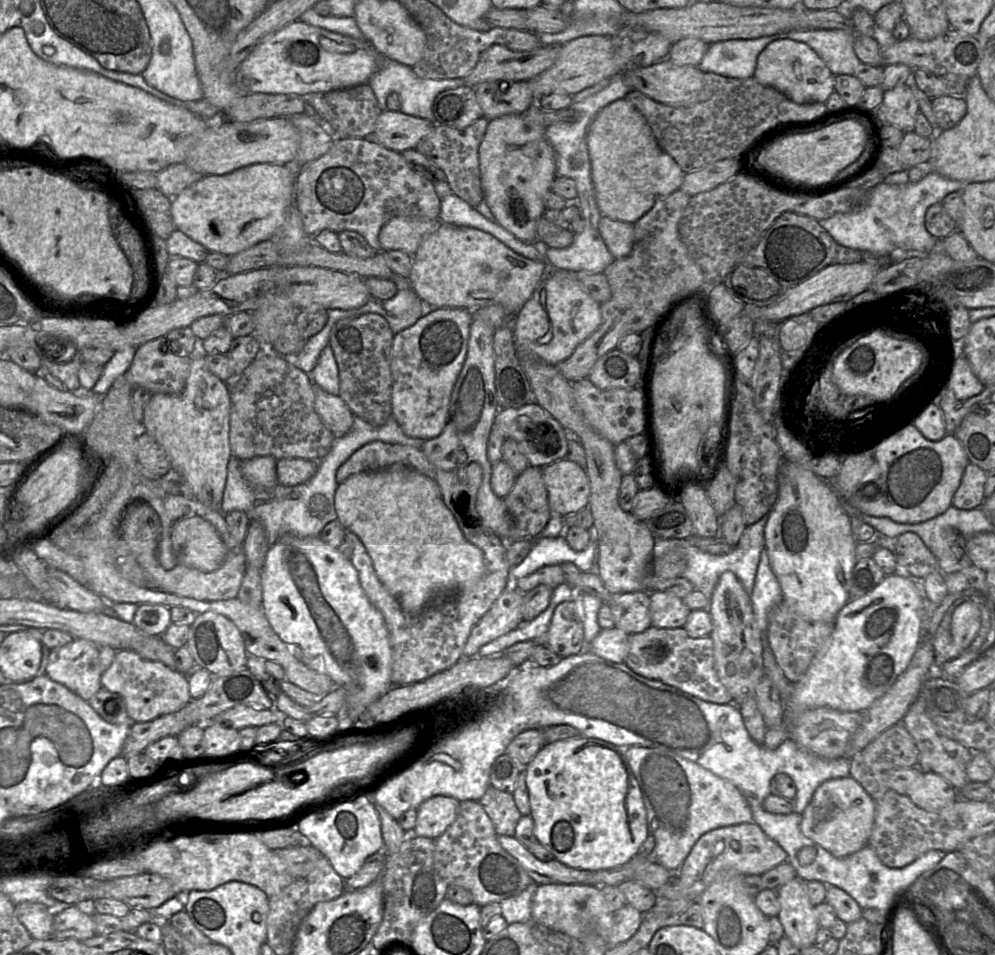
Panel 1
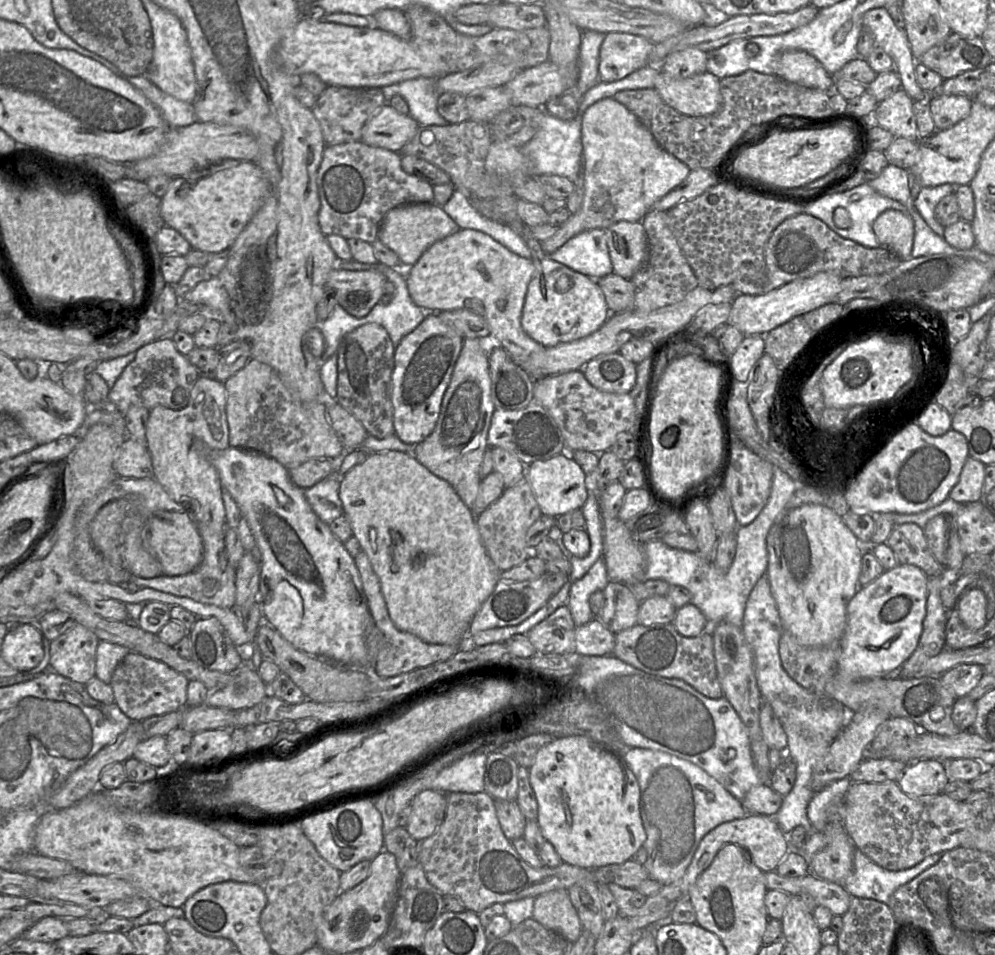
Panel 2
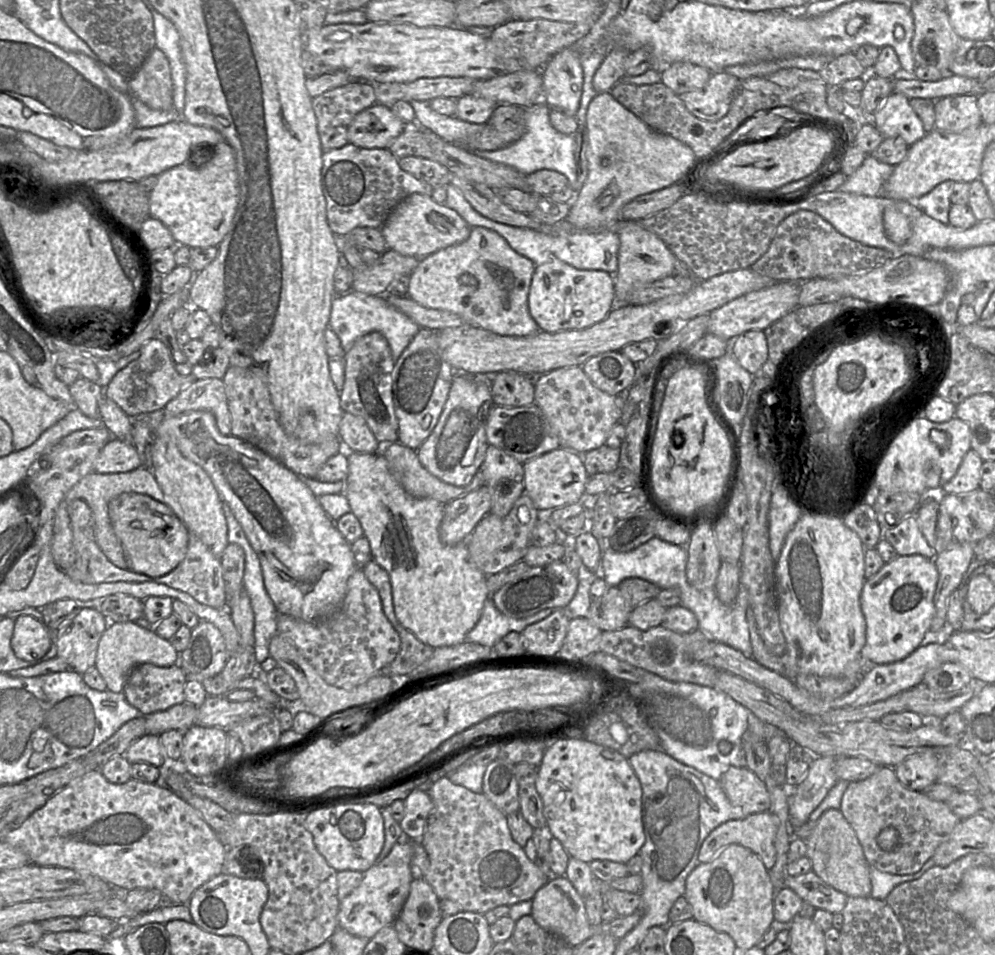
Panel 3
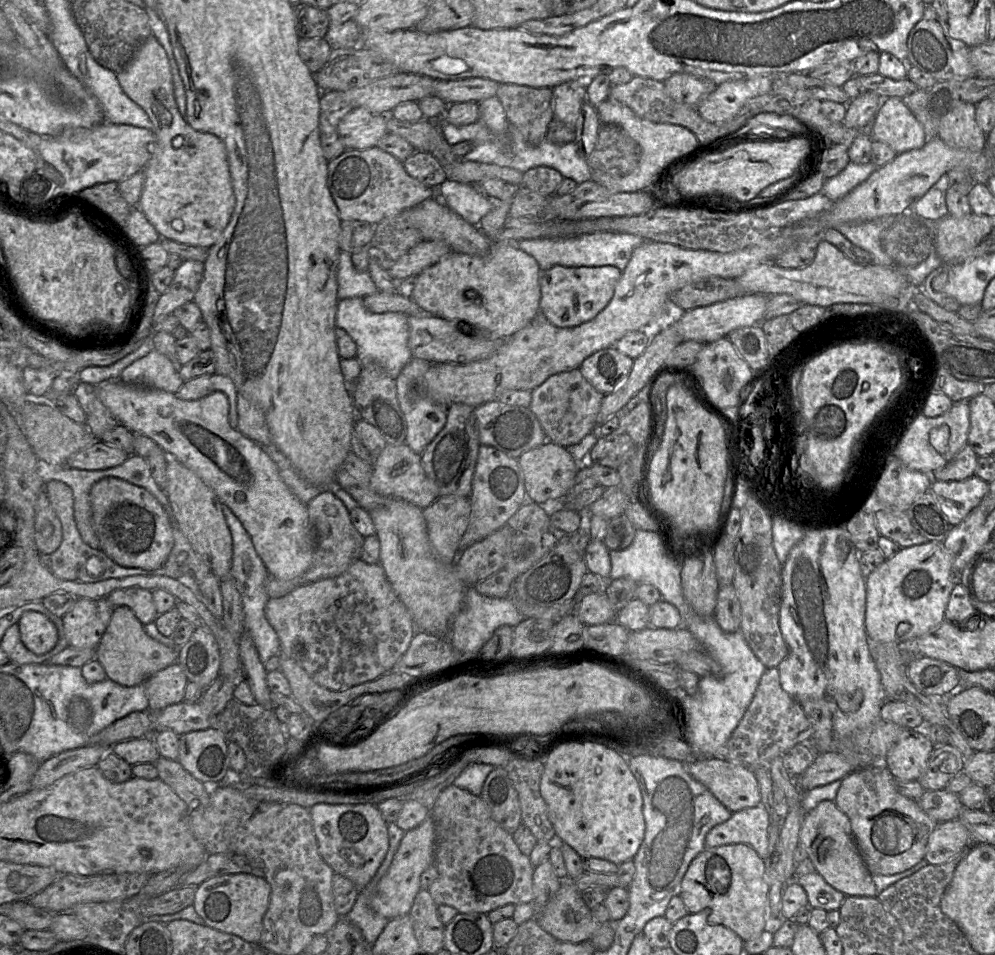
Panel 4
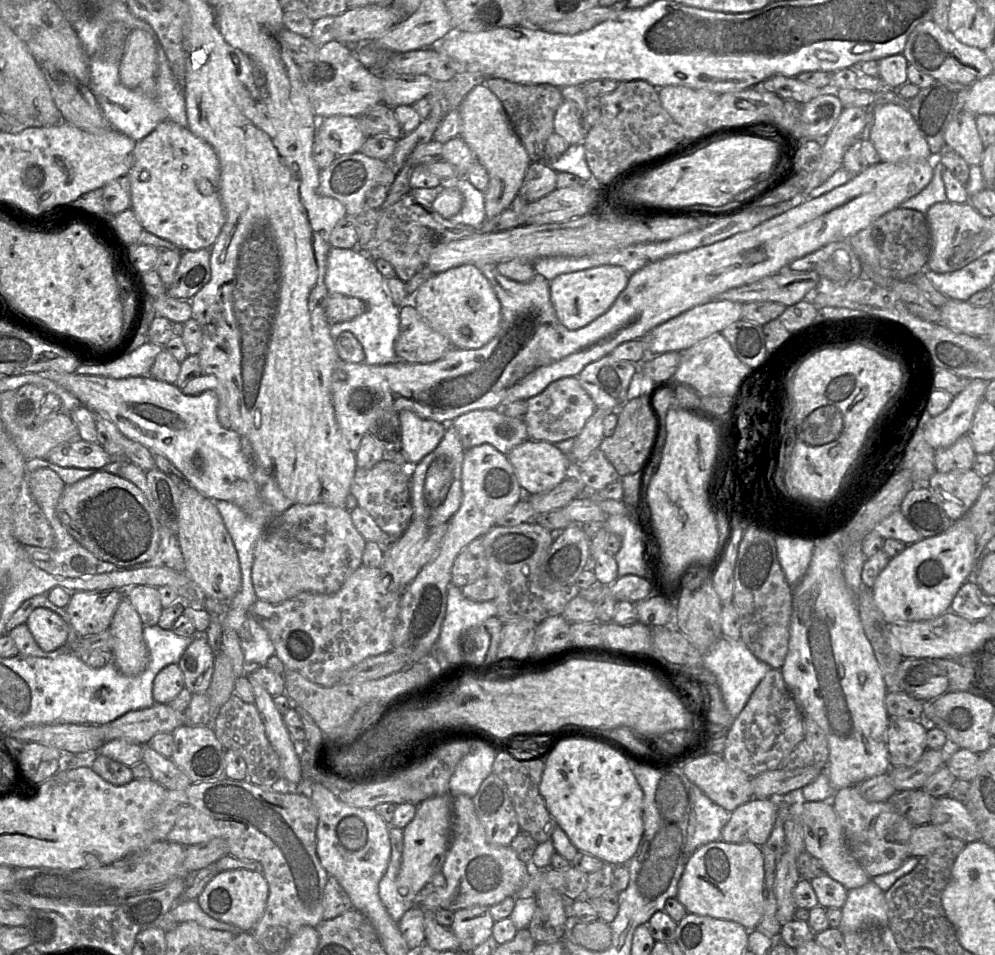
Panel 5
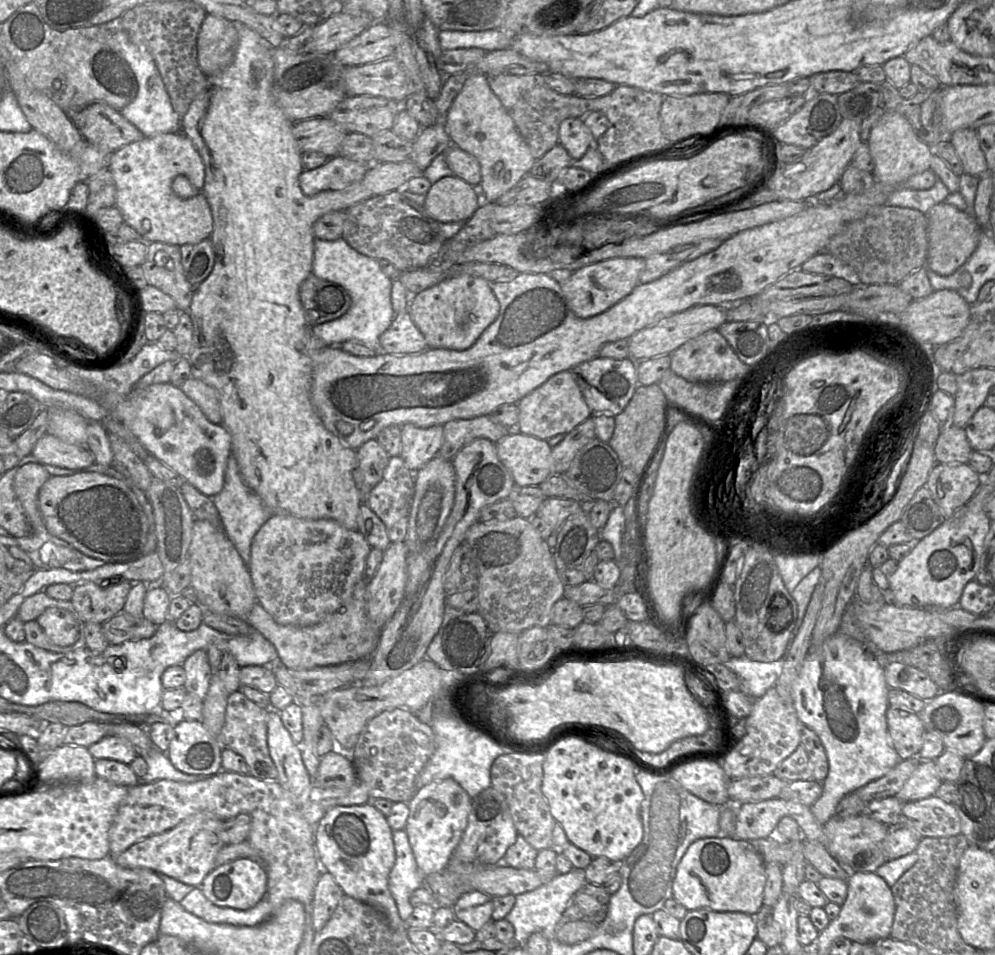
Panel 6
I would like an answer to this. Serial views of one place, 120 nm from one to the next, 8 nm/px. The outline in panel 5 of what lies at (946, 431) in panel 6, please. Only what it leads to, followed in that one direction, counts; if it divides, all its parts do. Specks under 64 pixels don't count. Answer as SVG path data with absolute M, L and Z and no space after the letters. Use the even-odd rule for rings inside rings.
M967 435L961 436L951 446L935 450L935 469L941 473L972 469L975 455Z

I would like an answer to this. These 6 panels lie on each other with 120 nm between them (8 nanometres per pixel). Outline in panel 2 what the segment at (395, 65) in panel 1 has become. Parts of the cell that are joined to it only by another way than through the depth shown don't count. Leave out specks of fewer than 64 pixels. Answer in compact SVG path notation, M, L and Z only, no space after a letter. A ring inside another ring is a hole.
M418 77L380 89L385 103L393 96L402 97L408 105L408 115L419 125L446 126L449 123L437 111L437 99L440 91L436 80L437 78Z

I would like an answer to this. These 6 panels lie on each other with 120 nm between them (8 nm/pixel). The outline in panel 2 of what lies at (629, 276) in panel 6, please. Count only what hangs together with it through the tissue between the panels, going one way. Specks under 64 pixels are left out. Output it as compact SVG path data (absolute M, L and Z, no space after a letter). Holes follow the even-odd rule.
M515 194L492 199L499 209L499 221L520 236L531 252L535 272L531 279L522 311L521 326L525 333L544 347L582 339L597 331L609 318L610 311L597 280L555 262L541 248L531 233L531 227L520 218Z

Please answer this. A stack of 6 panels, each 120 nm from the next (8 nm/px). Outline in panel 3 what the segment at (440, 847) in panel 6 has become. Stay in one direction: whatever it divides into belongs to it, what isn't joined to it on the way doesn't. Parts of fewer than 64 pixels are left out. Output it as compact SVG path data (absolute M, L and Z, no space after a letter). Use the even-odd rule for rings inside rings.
M411 840L398 841L387 857L366 872L361 884L340 901L338 927L352 935L371 939L382 928L392 925L409 895L413 880L410 862L413 855Z

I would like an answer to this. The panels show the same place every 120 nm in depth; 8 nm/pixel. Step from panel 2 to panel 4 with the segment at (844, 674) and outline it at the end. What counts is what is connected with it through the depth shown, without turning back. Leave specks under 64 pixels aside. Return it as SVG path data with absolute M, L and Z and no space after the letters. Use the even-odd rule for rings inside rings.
M943 542L901 548L865 579L868 637L900 644L935 630L944 620L953 587L950 555Z

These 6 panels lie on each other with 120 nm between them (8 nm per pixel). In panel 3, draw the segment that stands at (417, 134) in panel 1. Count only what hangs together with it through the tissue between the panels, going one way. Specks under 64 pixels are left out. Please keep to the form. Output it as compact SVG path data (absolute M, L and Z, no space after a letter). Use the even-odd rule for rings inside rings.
M375 103L354 117L347 137L350 144L360 148L387 148L406 127L407 124L391 108Z

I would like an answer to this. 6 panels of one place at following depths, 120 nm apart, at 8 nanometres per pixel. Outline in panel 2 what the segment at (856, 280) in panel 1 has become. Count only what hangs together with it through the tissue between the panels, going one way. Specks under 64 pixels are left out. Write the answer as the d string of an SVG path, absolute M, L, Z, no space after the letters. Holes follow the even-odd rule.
M819 272L807 278L789 282L766 294L737 294L731 303L727 323L736 327L745 336L768 333L796 316L804 315L828 303L837 303L843 278L850 277L841 277L831 272Z

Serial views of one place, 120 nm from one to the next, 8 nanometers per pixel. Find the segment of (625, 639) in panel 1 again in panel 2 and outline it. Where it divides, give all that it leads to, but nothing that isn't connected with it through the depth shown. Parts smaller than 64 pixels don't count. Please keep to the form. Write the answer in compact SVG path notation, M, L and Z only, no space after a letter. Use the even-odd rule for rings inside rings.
M594 618L578 626L575 635L575 651L580 655L604 656L613 653L616 634L599 619Z

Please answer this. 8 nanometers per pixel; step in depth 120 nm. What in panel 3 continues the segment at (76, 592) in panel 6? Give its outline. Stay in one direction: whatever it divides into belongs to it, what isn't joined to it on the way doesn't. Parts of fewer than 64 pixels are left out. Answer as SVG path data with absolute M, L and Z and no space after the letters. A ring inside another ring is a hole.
M82 606L75 618L63 622L58 629L56 656L66 661L70 670L83 674L95 666L98 643L109 623L97 606Z

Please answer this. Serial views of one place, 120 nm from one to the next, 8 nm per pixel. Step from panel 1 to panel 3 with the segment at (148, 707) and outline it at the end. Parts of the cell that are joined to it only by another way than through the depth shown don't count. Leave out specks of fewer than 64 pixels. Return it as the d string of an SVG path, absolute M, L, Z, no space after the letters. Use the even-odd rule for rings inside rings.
M146 663L131 670L122 692L130 705L147 716L184 703L186 682L187 676L177 663L168 667Z

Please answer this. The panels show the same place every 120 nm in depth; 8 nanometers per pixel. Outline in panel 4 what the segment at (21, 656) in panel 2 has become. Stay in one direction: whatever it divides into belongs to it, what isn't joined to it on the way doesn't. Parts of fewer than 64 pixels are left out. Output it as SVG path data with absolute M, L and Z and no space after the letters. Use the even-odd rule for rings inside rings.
M36 611L25 612L17 624L22 643L32 653L44 655L56 646L58 629L44 614Z

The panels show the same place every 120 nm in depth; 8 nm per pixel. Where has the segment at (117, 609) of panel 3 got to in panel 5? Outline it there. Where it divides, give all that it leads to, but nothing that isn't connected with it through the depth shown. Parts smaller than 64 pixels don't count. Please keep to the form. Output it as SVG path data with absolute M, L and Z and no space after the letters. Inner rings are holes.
M137 585L124 589L123 595L135 607L144 626L157 625L163 610L157 588Z

